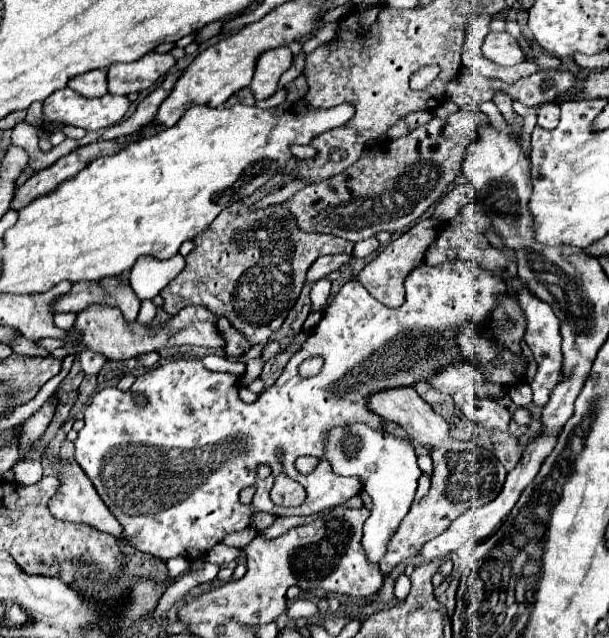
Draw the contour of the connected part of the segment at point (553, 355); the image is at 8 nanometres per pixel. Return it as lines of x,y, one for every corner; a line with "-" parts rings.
518,278
512,280
512,288
518,290
518,300
520,300
520,306
524,308
524,314
528,316
528,328
526,328
526,344
538,364
538,370
534,374
534,380
530,382
532,386
532,392
534,392
534,398
532,398
532,404
536,406
546,406
548,400
550,400
550,394
552,390
562,382
562,336
560,336
560,322
556,320
556,316
552,316
552,308
548,308
548,304
544,304
542,300
536,300
534,294
530,294
526,288
520,288
520,282

